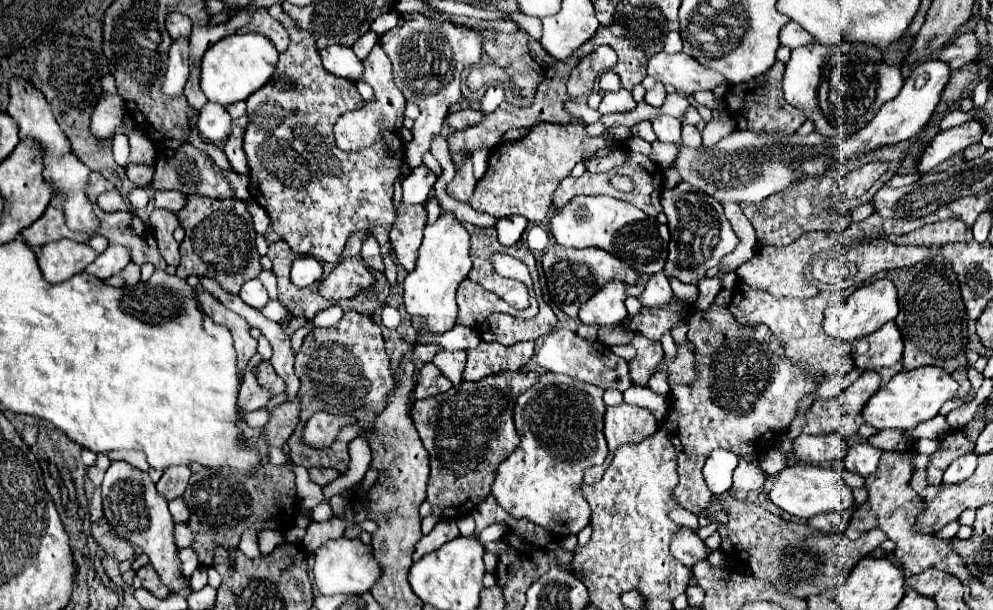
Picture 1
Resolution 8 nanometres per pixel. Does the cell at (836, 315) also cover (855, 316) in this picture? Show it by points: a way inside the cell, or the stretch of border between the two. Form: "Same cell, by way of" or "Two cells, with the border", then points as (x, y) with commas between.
Same cell, by way of (845, 316), (853, 321)

